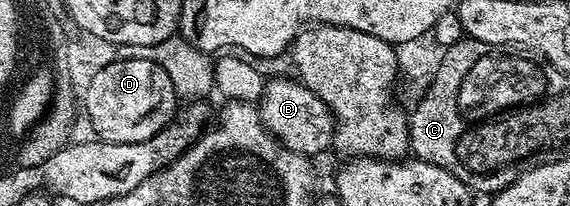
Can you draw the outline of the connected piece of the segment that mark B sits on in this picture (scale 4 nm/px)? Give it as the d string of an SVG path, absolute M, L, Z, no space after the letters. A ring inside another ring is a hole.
M293 78L268 79L259 99L259 107L265 127L289 150L313 158L315 154L330 149L335 127L333 114L323 100L313 91L307 90L300 81Z

